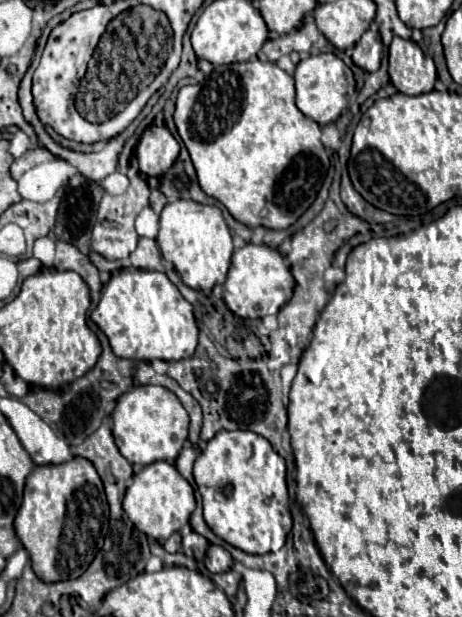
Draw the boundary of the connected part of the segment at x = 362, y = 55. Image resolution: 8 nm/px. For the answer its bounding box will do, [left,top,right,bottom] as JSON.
[352,29,382,73]

